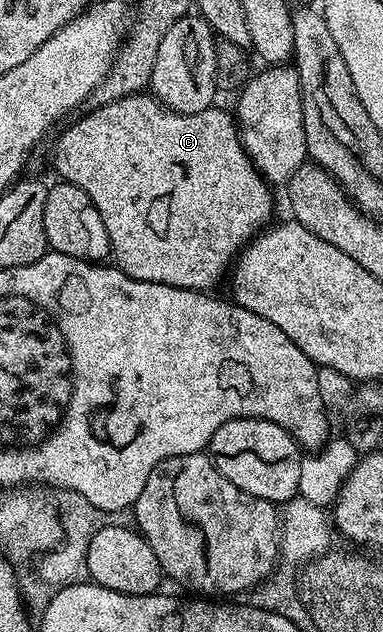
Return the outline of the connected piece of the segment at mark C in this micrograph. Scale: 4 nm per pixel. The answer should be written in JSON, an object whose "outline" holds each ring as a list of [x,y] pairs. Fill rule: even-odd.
{"outline":[[[150,92],[134,93],[108,105],[95,105],[92,113],[84,117],[76,116],[71,126],[55,141],[55,169],[62,180],[69,185],[81,187],[93,199],[97,211],[101,215],[101,223],[105,223],[107,244],[110,252],[115,253],[114,264],[138,281],[156,281],[158,285],[172,285],[178,289],[210,290],[223,277],[223,272],[232,268],[241,250],[252,237],[256,236],[272,220],[271,189],[262,173],[243,150],[243,142],[239,139],[237,121],[230,112],[212,107],[200,113],[173,113],[162,101]]]}

